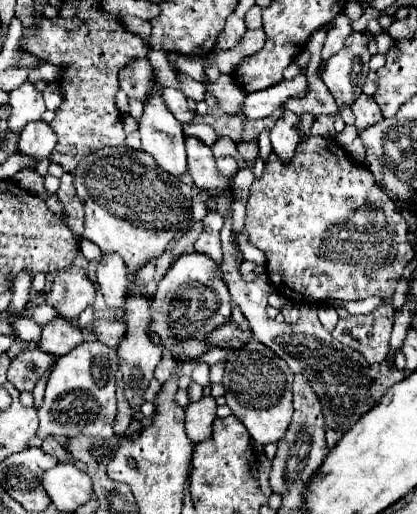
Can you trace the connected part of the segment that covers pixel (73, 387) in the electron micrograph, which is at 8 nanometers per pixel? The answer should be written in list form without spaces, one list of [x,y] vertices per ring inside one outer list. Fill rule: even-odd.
[[[83,342],[73,348],[69,354],[61,356],[45,388],[43,404],[39,412],[39,430],[41,438],[55,436],[75,438],[75,436],[95,436],[95,438],[113,438],[113,420],[117,412],[115,404],[115,370],[117,370],[117,350],[105,346],[103,342]]]

